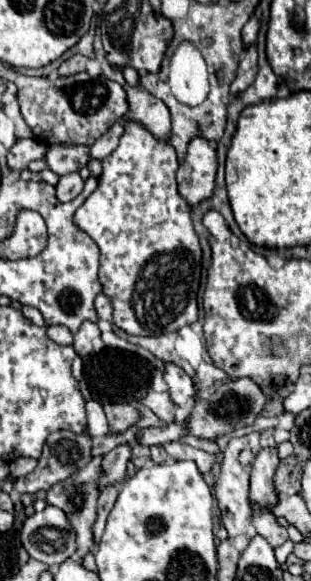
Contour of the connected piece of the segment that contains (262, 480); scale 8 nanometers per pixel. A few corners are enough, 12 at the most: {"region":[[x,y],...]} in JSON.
{"region":[[261,449],[251,469],[249,499],[271,509],[277,449]]}

